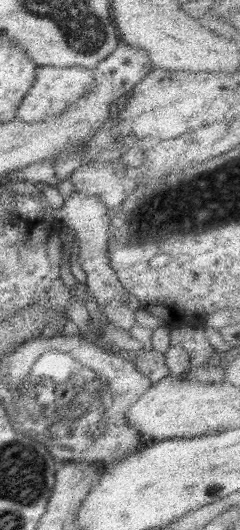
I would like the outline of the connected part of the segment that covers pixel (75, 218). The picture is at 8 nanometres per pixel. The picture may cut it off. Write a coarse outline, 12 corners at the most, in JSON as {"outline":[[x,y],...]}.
{"outline":[[70,195],[56,216],[77,232],[85,285],[99,307],[129,292],[110,266],[109,208]]}

